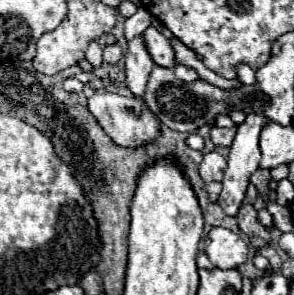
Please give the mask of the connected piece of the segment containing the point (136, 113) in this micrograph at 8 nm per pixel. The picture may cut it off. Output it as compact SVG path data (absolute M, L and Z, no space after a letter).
M97 91L89 99L89 109L97 123L105 129L105 133L119 145L123 147L137 147L149 139L155 139L159 135L157 129L157 117L151 113L151 109L145 105L145 101L135 99L135 97L121 97L115 93L101 93Z

